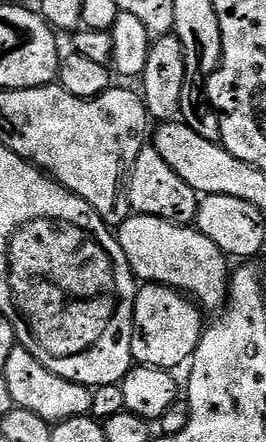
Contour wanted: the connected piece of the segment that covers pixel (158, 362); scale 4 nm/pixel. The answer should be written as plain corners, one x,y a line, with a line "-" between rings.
142,283
133,307
131,350
134,361
146,368
177,370
181,363
192,361
193,352
201,341
202,309
185,293
162,284

